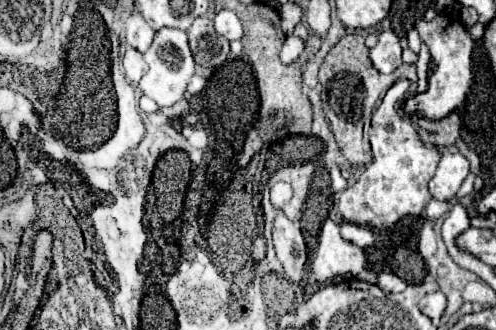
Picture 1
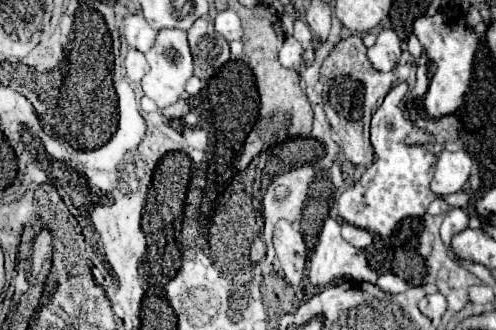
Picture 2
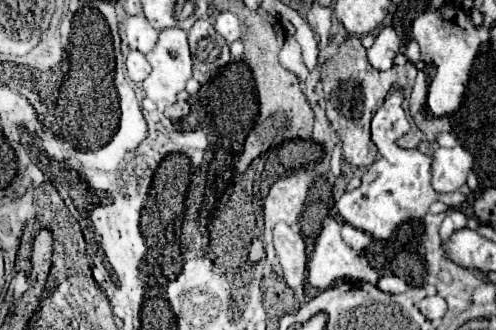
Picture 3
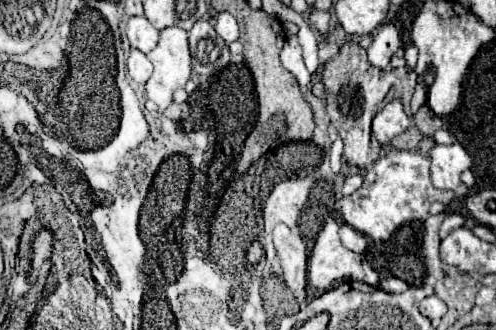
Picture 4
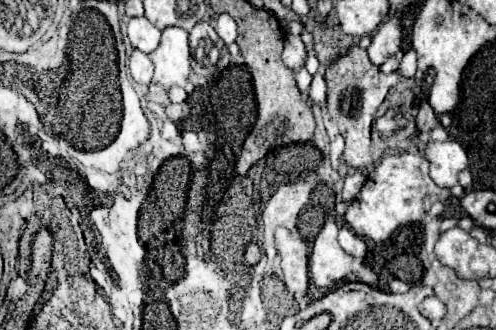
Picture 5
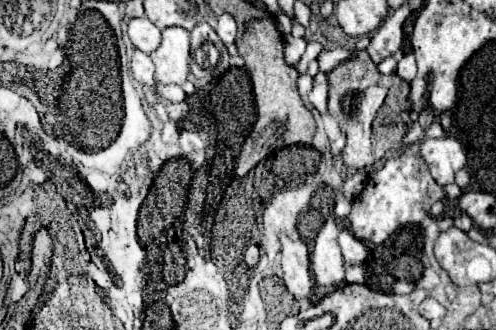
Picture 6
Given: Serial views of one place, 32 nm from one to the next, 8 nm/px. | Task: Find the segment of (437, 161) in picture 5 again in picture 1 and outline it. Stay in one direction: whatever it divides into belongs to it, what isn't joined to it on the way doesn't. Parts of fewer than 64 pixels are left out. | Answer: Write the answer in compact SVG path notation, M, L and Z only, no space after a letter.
M444 152L436 168L436 174L428 184L432 198L440 202L450 202L450 198L454 198L468 172L470 172L470 162L460 152L456 154Z

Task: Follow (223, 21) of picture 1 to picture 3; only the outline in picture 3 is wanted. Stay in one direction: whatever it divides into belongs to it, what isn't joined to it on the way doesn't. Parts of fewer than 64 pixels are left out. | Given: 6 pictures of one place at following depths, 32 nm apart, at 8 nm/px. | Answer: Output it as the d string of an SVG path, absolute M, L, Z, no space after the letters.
M220 12L218 16L216 16L216 32L230 44L230 42L234 42L234 40L240 40L240 20L238 20L238 16L236 14L232 14L232 12Z

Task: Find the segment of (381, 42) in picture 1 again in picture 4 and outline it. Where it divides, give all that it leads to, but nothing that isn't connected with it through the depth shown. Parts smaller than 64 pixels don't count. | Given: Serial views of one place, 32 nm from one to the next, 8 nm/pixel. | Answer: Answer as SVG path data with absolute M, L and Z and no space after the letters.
M394 22L390 24L382 24L374 36L372 46L368 48L368 60L372 66L384 70L390 64L390 58L398 52L400 48L400 34L394 26Z

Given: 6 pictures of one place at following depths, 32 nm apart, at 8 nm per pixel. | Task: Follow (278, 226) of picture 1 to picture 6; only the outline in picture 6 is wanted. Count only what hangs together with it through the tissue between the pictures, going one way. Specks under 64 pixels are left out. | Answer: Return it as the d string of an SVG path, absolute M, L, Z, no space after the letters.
M282 238L280 244L282 244L284 284L296 300L308 300L312 296L314 286L314 280L310 276L308 248L302 240L290 240L290 238Z

